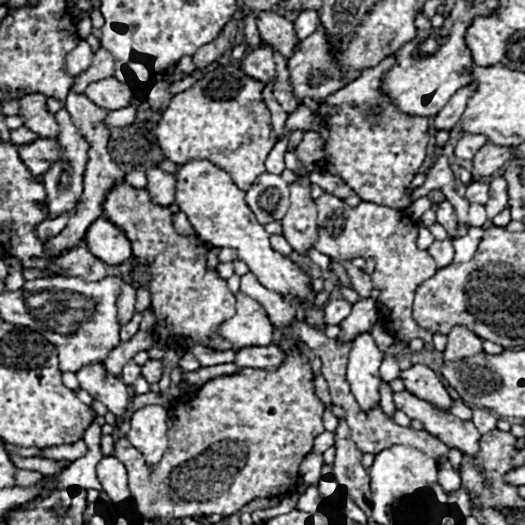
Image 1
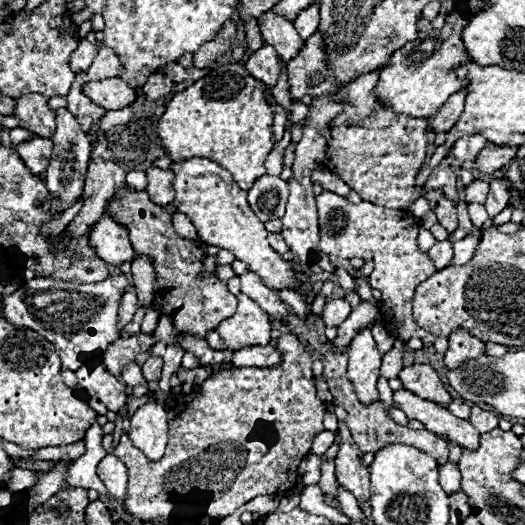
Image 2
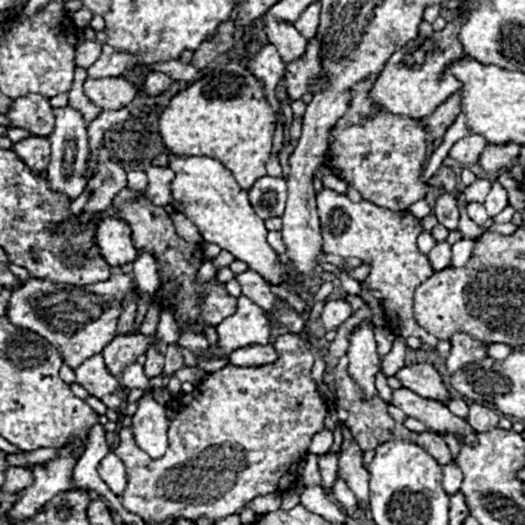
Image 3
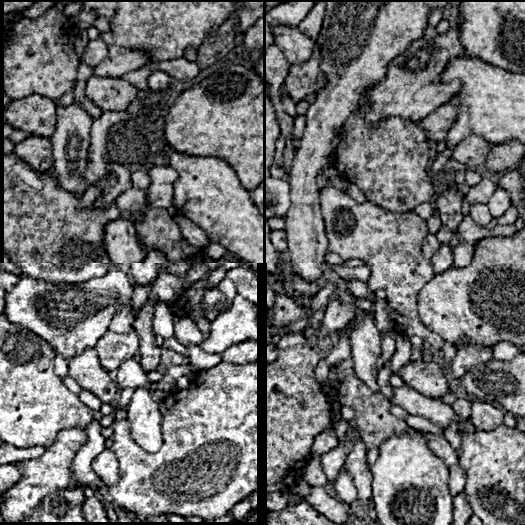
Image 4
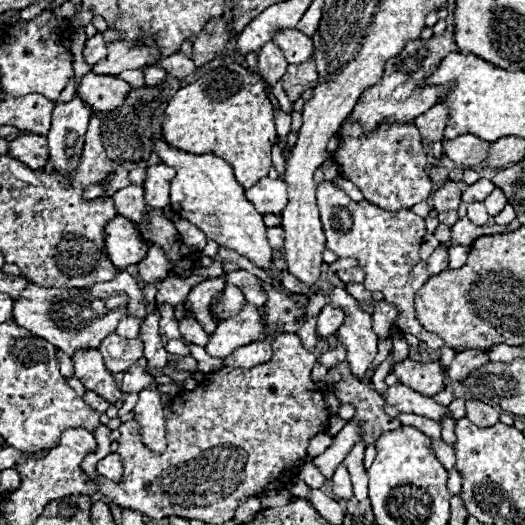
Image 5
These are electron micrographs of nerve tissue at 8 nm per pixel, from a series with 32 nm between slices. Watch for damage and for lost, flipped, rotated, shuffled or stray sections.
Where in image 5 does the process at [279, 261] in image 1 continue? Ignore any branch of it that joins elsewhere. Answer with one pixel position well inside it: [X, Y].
[204, 191]

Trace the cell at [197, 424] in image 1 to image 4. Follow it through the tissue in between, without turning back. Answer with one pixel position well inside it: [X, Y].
[239, 428]

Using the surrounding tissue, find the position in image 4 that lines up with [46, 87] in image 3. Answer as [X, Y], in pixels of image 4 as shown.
[49, 88]

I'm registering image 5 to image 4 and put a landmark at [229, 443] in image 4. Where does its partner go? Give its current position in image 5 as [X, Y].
[235, 446]

